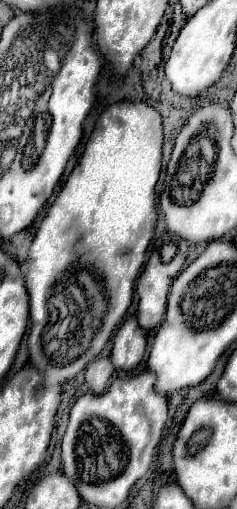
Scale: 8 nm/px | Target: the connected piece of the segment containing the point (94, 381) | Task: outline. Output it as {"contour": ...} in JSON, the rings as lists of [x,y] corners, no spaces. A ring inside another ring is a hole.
{"contour":[[[108,357],[94,359],[86,369],[86,383],[94,393],[104,393],[112,373],[114,373],[114,367]]]}

